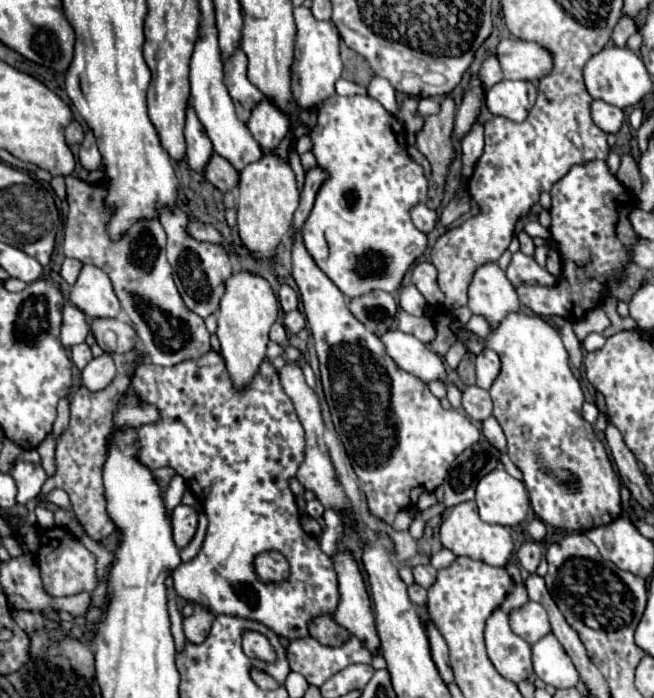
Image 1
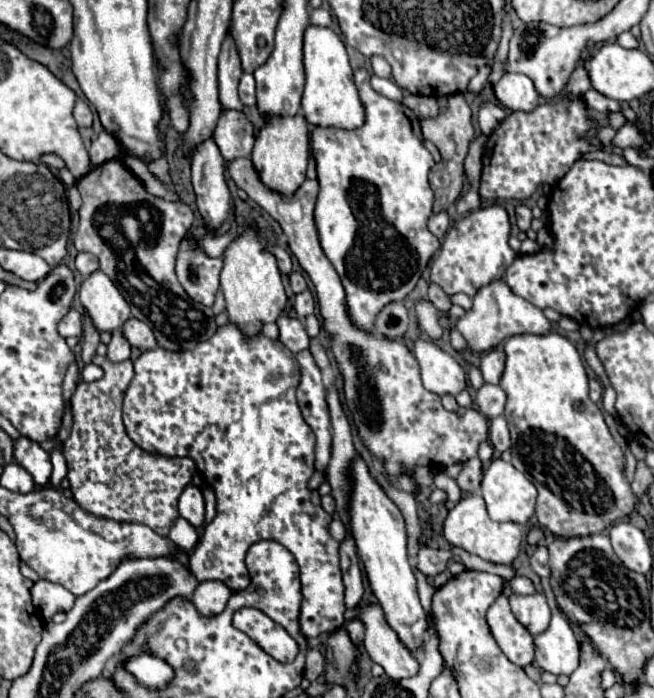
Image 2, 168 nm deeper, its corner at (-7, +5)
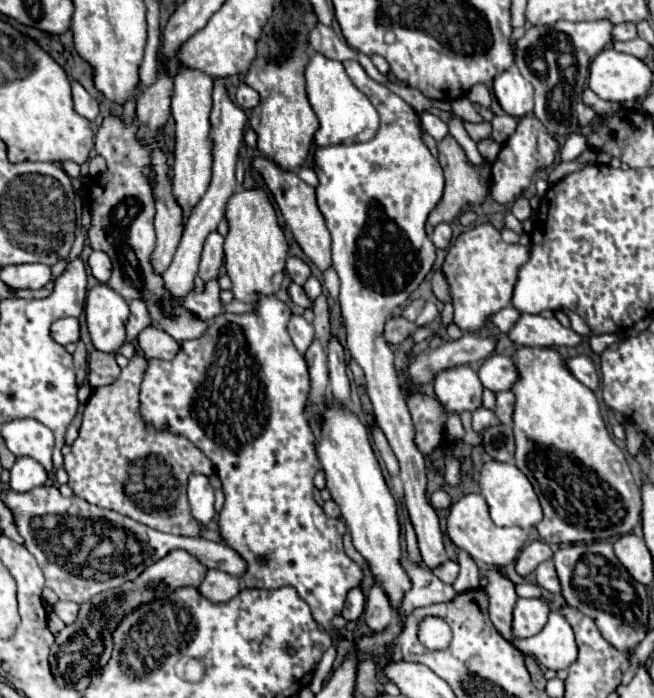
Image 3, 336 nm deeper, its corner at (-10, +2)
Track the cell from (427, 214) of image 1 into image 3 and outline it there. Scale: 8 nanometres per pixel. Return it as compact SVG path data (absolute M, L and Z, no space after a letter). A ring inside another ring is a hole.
M440 223L434 233L432 233L432 241L438 249L448 249L450 241L452 241L452 229L448 223Z

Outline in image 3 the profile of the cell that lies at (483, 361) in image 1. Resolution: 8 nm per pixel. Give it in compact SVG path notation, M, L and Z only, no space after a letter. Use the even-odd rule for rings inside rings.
M492 355L482 363L478 377L486 389L496 393L496 391L508 391L516 383L518 373L512 357Z

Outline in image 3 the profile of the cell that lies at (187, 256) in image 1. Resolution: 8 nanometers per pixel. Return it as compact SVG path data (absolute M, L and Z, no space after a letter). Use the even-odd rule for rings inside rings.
M210 279L204 281L204 291L196 293L194 289L186 295L184 305L188 307L188 311L200 315L202 319L210 321L214 317L218 317L222 313L222 303L220 303L220 287L218 287L218 279Z

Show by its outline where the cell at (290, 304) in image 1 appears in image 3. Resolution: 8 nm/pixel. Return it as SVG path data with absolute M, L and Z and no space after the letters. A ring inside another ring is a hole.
M288 257L288 261L286 261L286 273L298 285L304 285L306 279L312 275L310 267L302 259L296 259L296 257Z

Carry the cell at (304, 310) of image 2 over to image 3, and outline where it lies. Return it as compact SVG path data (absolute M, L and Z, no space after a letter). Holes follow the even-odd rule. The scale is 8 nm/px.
M310 277L310 279L304 283L304 291L306 291L306 295L308 295L308 299L310 299L310 301L316 301L316 299L318 299L318 295L322 293L320 281L318 281L316 277Z

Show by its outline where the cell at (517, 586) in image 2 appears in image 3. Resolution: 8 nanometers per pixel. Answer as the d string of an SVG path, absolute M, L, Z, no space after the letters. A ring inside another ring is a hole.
M532 541L530 545L526 545L516 561L516 573L520 577L526 577L528 573L532 573L544 559L552 557L552 549L544 543L544 541Z

